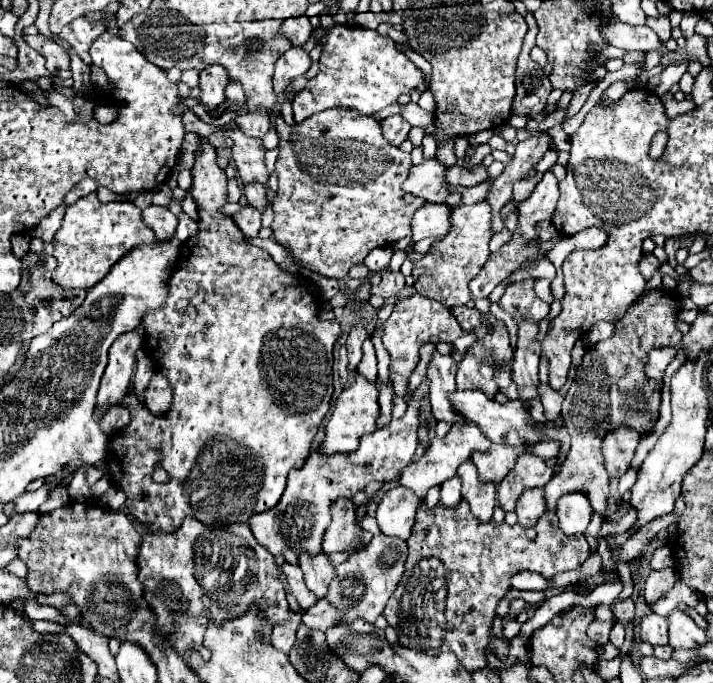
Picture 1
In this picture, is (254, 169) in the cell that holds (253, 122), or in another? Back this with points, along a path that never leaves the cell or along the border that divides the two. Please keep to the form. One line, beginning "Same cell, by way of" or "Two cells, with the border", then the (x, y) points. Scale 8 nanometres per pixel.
Two cells, with the border (239, 128), (241, 128), (241, 130), (243, 130), (247, 136), (255, 137), (262, 140)

